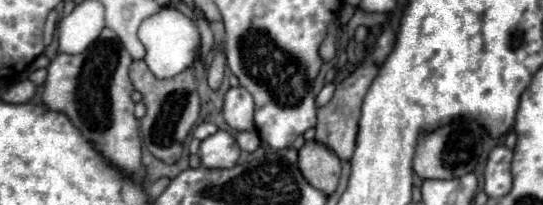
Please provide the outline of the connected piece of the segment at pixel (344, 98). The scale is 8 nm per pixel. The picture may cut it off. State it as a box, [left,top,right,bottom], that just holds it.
[315,62,377,160]

